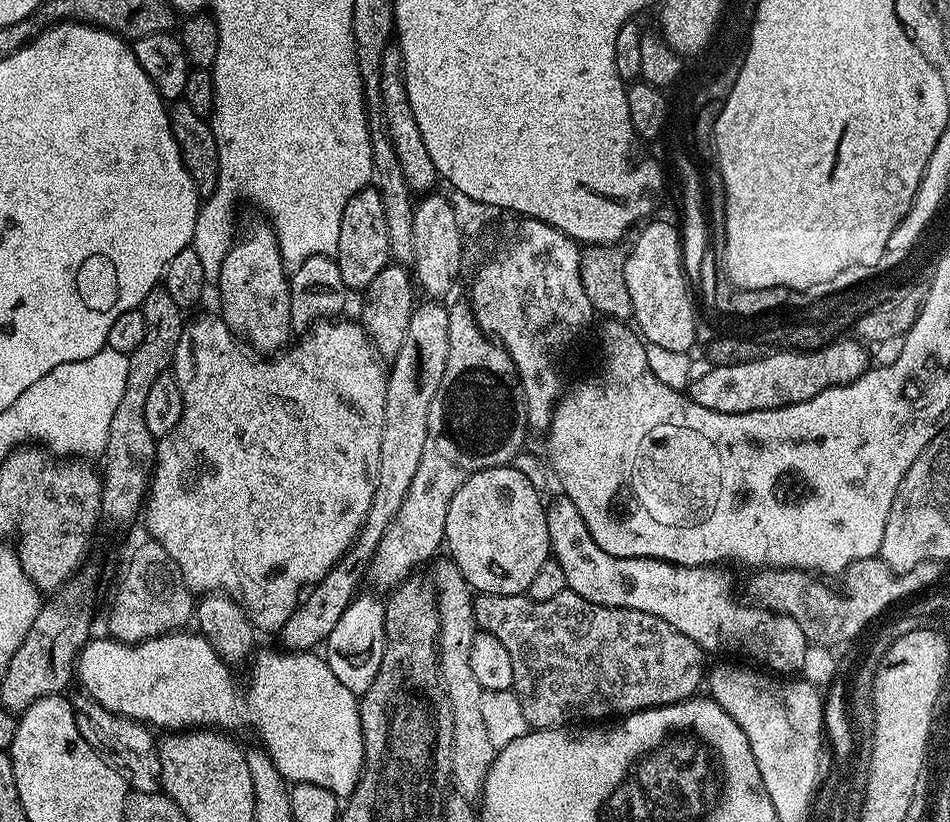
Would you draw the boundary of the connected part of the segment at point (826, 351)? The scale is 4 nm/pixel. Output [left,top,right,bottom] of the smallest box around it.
[686,339,868,412]

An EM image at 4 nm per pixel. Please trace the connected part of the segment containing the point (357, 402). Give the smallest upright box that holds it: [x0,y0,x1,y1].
[142,312,388,633]

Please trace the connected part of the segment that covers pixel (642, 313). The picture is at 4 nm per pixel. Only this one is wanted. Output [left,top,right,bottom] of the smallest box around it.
[624,219,698,352]

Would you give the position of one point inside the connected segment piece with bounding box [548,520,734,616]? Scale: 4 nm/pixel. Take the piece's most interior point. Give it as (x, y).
(647, 585)

